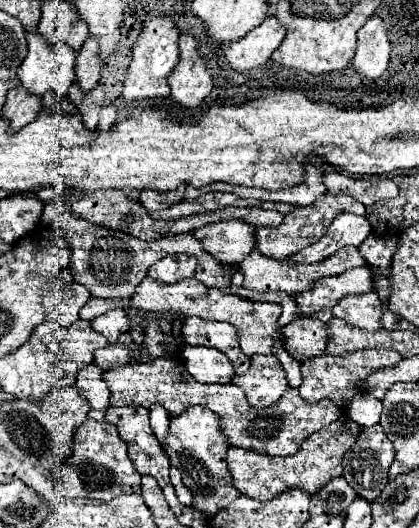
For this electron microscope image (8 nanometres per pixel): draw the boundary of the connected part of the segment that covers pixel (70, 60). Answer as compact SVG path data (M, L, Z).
M26 32L26 40L28 40L28 56L24 58L22 66L18 68L18 78L24 86L24 90L34 96L44 96L48 90L58 96L66 96L70 90L70 84L74 84L76 52L64 44L50 48L38 32Z

